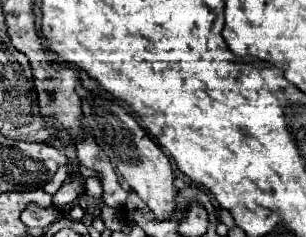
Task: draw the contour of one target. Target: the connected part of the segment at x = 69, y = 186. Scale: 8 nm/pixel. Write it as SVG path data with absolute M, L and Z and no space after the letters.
M66 178L62 188L52 196L52 204L60 208L68 208L76 202L78 194L84 190L84 178Z

